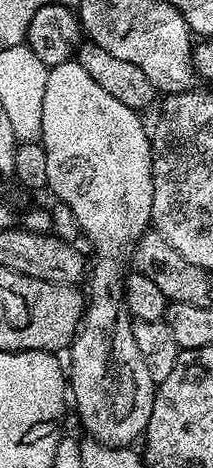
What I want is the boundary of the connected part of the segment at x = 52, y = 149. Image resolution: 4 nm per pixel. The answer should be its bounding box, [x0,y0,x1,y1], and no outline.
[40,59,155,447]

